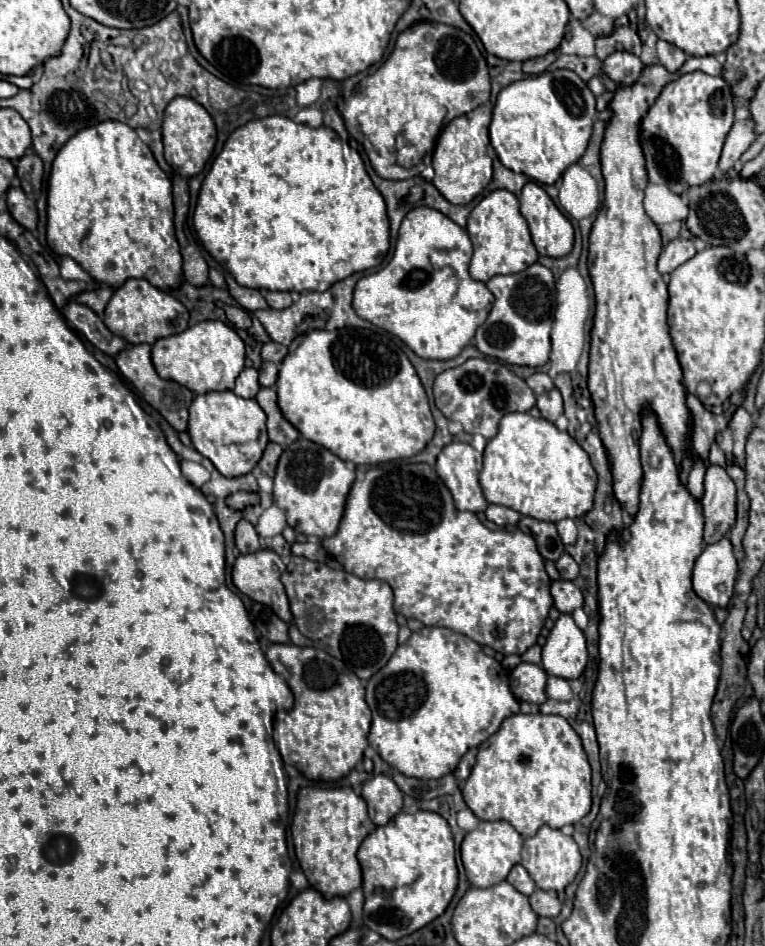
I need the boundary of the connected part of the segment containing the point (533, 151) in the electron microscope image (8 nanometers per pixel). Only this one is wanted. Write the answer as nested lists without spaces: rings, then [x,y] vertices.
[[[542,72],[512,82],[498,94],[490,124],[490,144],[506,168],[550,186],[556,184],[570,164],[576,164],[582,158],[592,134],[594,118],[594,94],[576,72]]]

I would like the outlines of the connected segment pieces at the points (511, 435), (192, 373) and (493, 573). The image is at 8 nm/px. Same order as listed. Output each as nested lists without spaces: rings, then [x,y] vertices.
[[[514,412],[500,420],[498,434],[484,448],[480,486],[490,504],[514,508],[522,516],[536,520],[560,522],[564,518],[580,518],[592,510],[596,472],[588,454],[568,432],[528,412]]]
[[[198,322],[182,334],[160,338],[152,346],[152,362],[160,378],[174,380],[194,394],[206,394],[214,390],[232,390],[238,374],[244,370],[244,342],[236,330],[224,322]]]
[[[394,460],[394,462],[386,462],[380,464],[376,468],[370,468],[364,476],[364,480],[356,480],[350,494],[348,494],[348,502],[346,502],[346,510],[344,510],[344,518],[340,520],[340,528],[332,538],[322,540],[324,548],[344,566],[346,572],[370,580],[370,578],[378,578],[390,584],[390,588],[394,590],[394,610],[396,614],[402,614],[406,618],[416,618],[420,620],[424,626],[442,626],[442,628],[450,628],[454,632],[462,632],[464,636],[472,638],[476,644],[480,646],[490,646],[496,652],[508,656],[508,654],[524,654],[530,646],[536,644],[536,638],[548,618],[548,612],[554,604],[552,596],[550,596],[550,576],[544,570],[544,560],[542,556],[538,556],[538,548],[534,544],[534,538],[530,534],[524,534],[518,528],[490,528],[484,522],[478,520],[476,514],[472,512],[460,512],[454,508],[452,502],[452,494],[450,490],[440,482],[440,478],[436,476],[434,468],[428,464],[412,464],[406,460]]]

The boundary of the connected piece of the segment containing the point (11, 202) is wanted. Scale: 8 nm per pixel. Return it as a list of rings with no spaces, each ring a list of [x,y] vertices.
[[[12,186],[6,194],[6,202],[8,202],[10,214],[14,216],[14,220],[18,220],[18,224],[22,224],[26,230],[36,230],[36,224],[38,224],[36,204],[22,192],[22,188]]]

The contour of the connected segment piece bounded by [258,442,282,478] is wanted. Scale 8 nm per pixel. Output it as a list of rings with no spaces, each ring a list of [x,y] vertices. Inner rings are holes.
[[[268,444],[266,446],[266,450],[264,450],[264,456],[262,456],[262,460],[258,462],[258,468],[266,474],[266,476],[274,476],[274,472],[276,472],[276,466],[278,466],[278,460],[280,460],[280,454],[282,454],[282,448],[278,446],[278,444]]]

